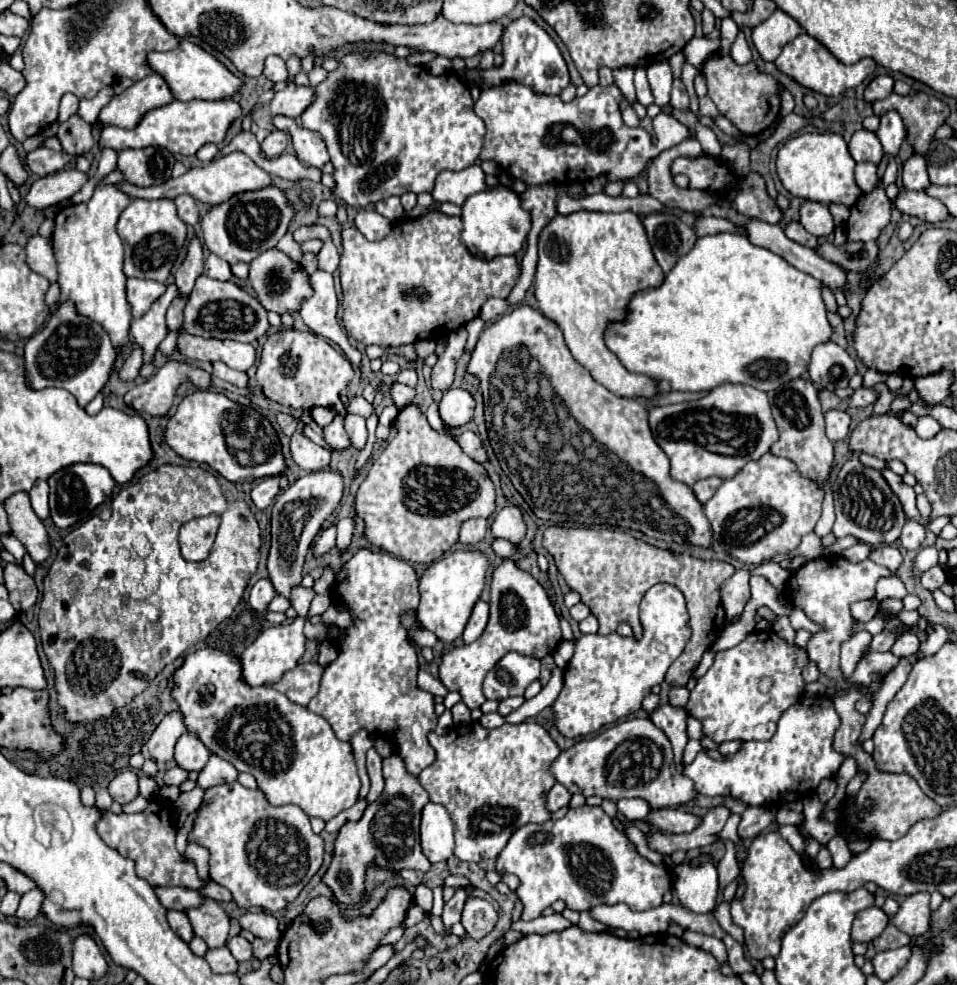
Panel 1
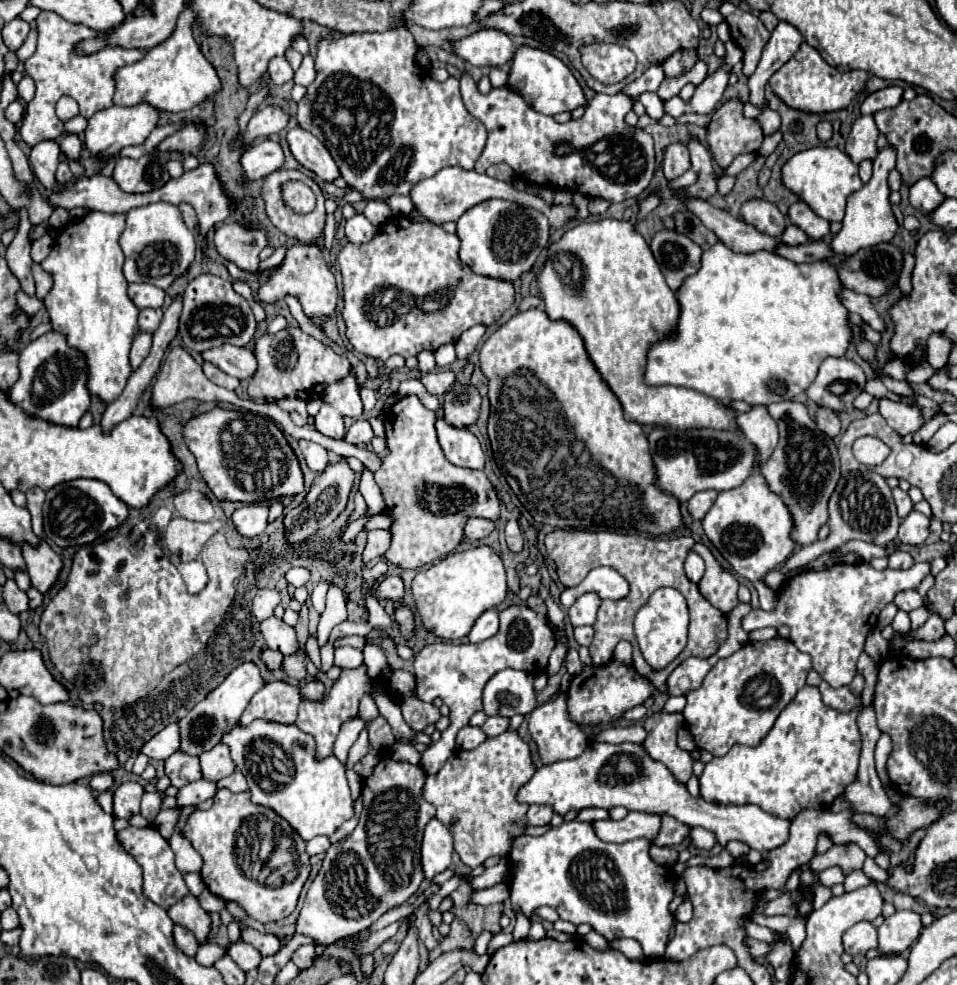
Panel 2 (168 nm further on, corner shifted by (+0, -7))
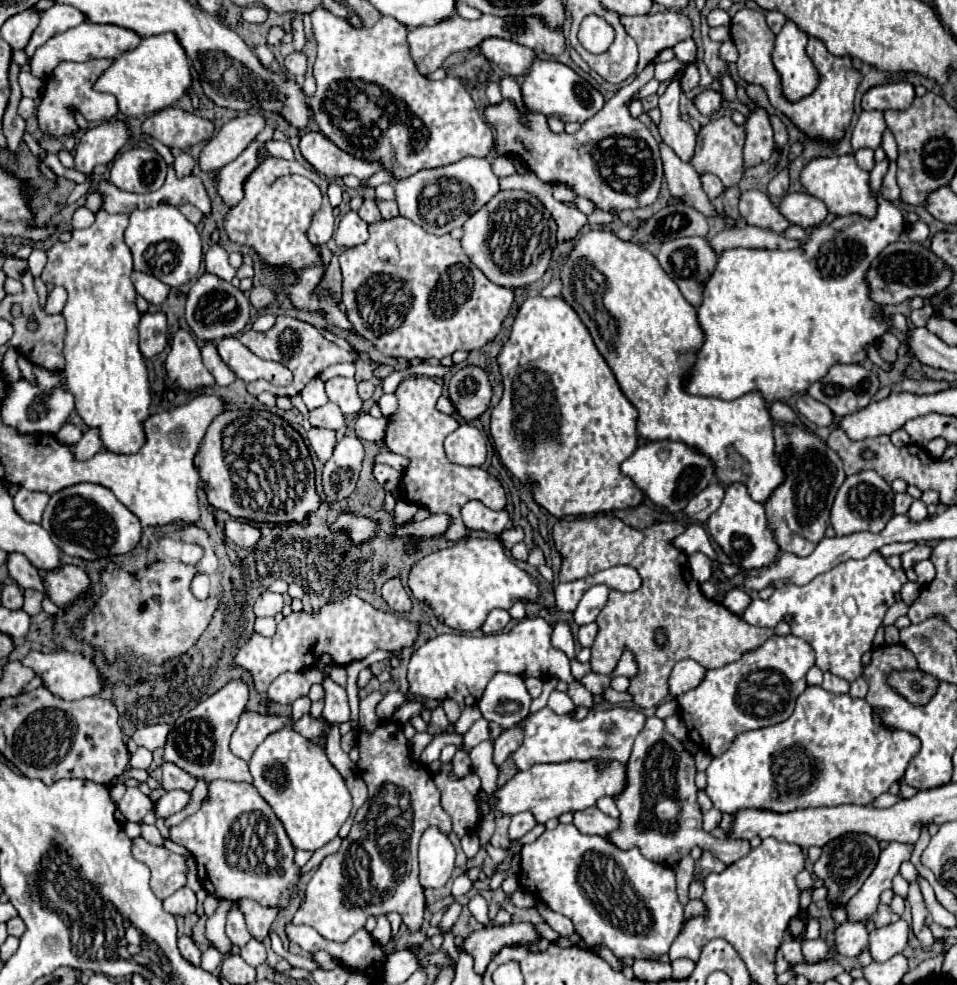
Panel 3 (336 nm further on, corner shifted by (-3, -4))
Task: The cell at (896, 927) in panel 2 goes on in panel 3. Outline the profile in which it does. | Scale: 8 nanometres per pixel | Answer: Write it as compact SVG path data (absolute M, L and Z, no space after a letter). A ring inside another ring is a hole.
M903 918L883 928L875 928L869 934L869 952L873 960L885 962L895 954L903 952L909 944L909 934L911 934L911 926Z

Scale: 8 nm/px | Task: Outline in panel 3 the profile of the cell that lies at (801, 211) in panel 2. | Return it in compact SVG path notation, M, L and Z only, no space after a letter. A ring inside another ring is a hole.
M807 192L785 194L779 212L783 212L783 216L791 224L797 224L801 228L817 228L827 218L825 204Z

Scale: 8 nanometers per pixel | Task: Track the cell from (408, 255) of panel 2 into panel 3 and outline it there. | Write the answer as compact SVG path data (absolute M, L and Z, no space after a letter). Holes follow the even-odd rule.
M397 216L397 218L391 218L391 220L379 220L375 224L369 226L369 240L361 246L353 246L353 248L347 248L341 256L339 256L339 264L341 264L341 272L343 272L343 308L347 312L347 318L349 322L353 324L353 328L365 338L369 340L383 356L391 356L391 358L405 358L405 360L411 360L411 358L443 358L443 356L451 356L455 350L465 350L465 352L471 352L471 350L477 350L481 346L485 346L487 342L491 342L501 326L503 326L503 320L507 318L511 306L513 306L513 290L511 288L503 288L503 286L497 286L493 284L463 252L461 248L461 242L451 238L451 234L443 234L443 236L431 236L429 232L423 232L423 228L419 228L417 224L413 224L411 220L403 218L403 216Z

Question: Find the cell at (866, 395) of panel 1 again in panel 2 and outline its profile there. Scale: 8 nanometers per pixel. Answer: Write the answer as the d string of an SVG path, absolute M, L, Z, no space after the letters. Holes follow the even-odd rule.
M880 399L880 413L888 421L888 425L898 433L898 435L908 435L916 433L926 419L922 417L918 407L908 407L902 403L894 403L888 399Z

